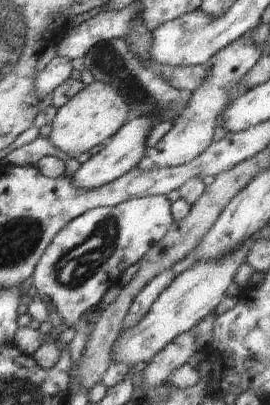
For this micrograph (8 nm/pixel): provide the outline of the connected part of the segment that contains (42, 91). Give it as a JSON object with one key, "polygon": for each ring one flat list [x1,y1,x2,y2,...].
{"polygon":[[56,55,49,61,43,72,36,74,35,91,38,98,44,98,55,88,58,88,63,82,66,82,75,69,77,63,63,56]]}

